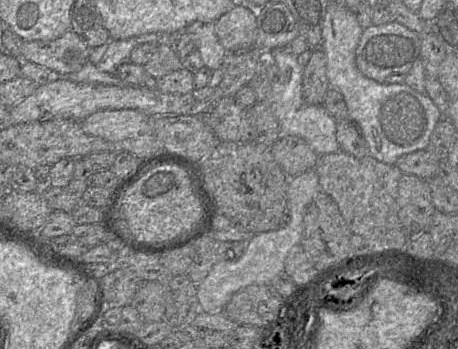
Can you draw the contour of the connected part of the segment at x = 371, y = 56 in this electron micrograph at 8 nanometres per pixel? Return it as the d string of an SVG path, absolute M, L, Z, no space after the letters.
M391 21L363 31L356 50L356 65L363 75L378 83L404 83L414 62L419 59L420 51L421 35L398 22Z

